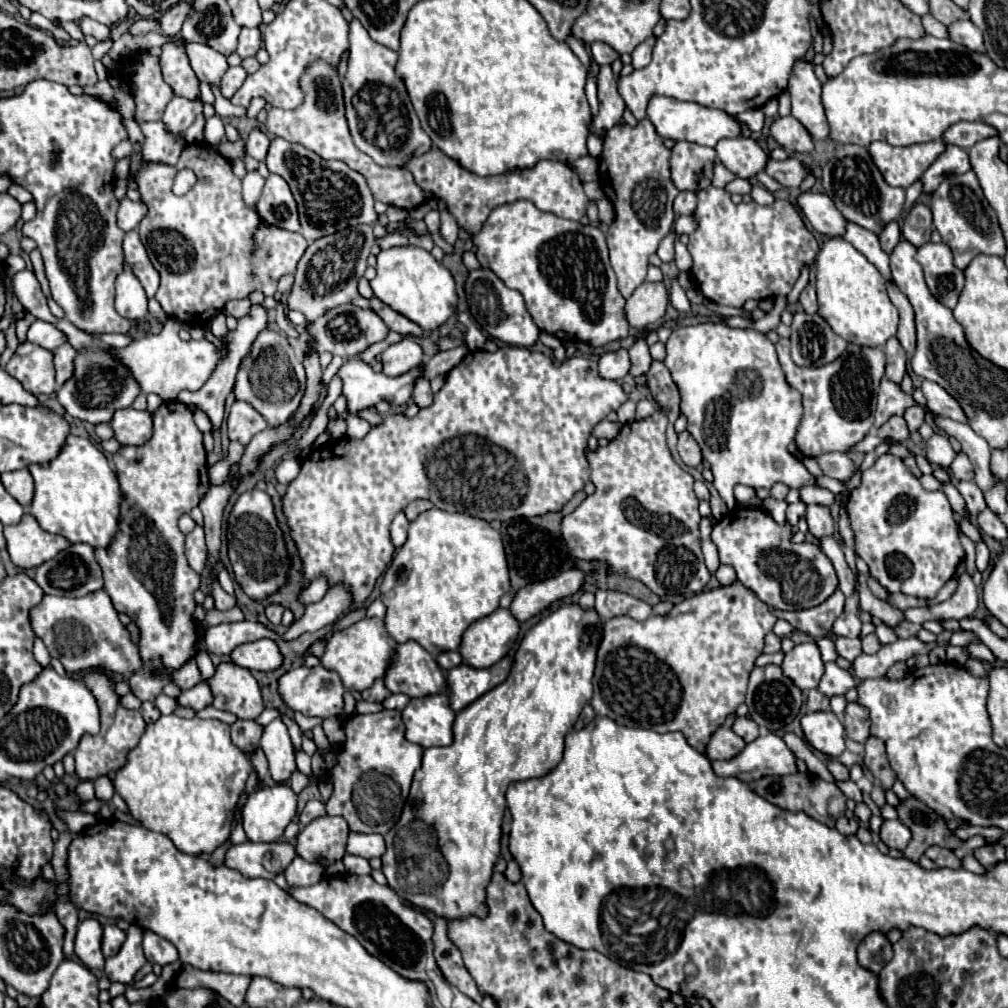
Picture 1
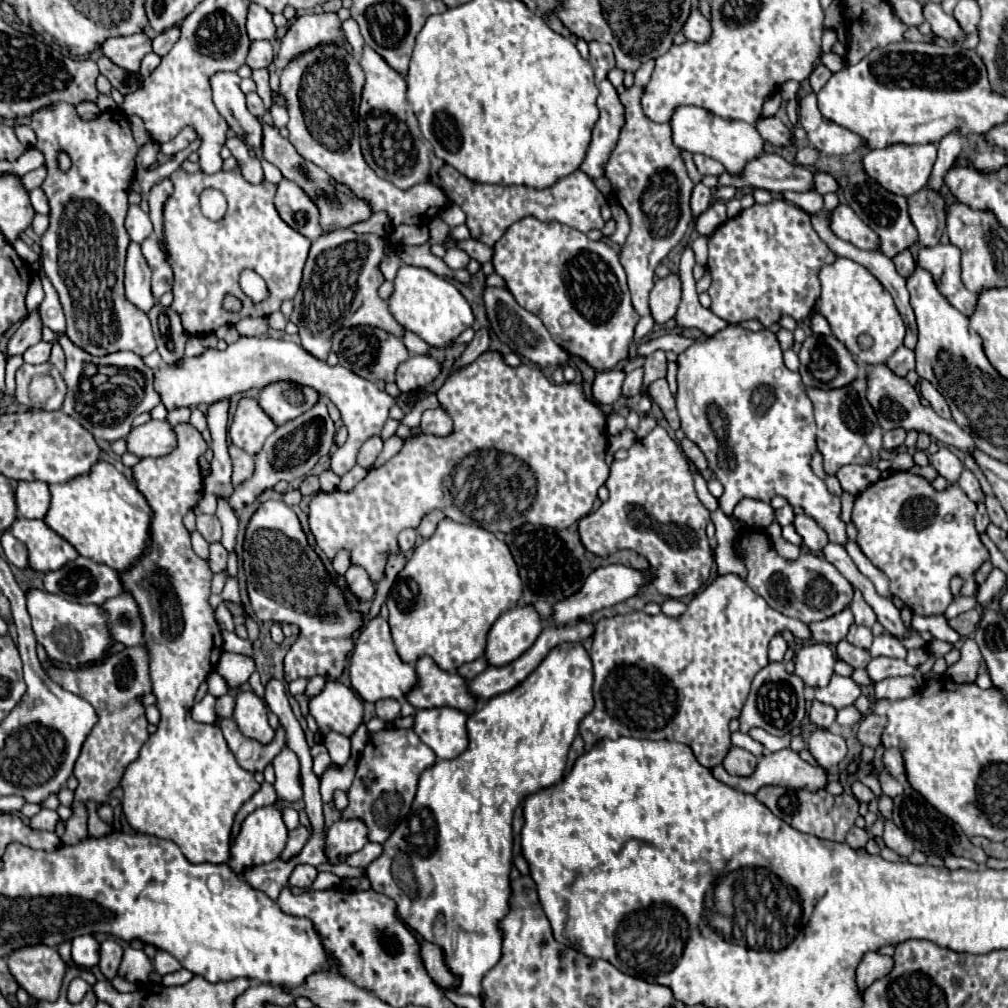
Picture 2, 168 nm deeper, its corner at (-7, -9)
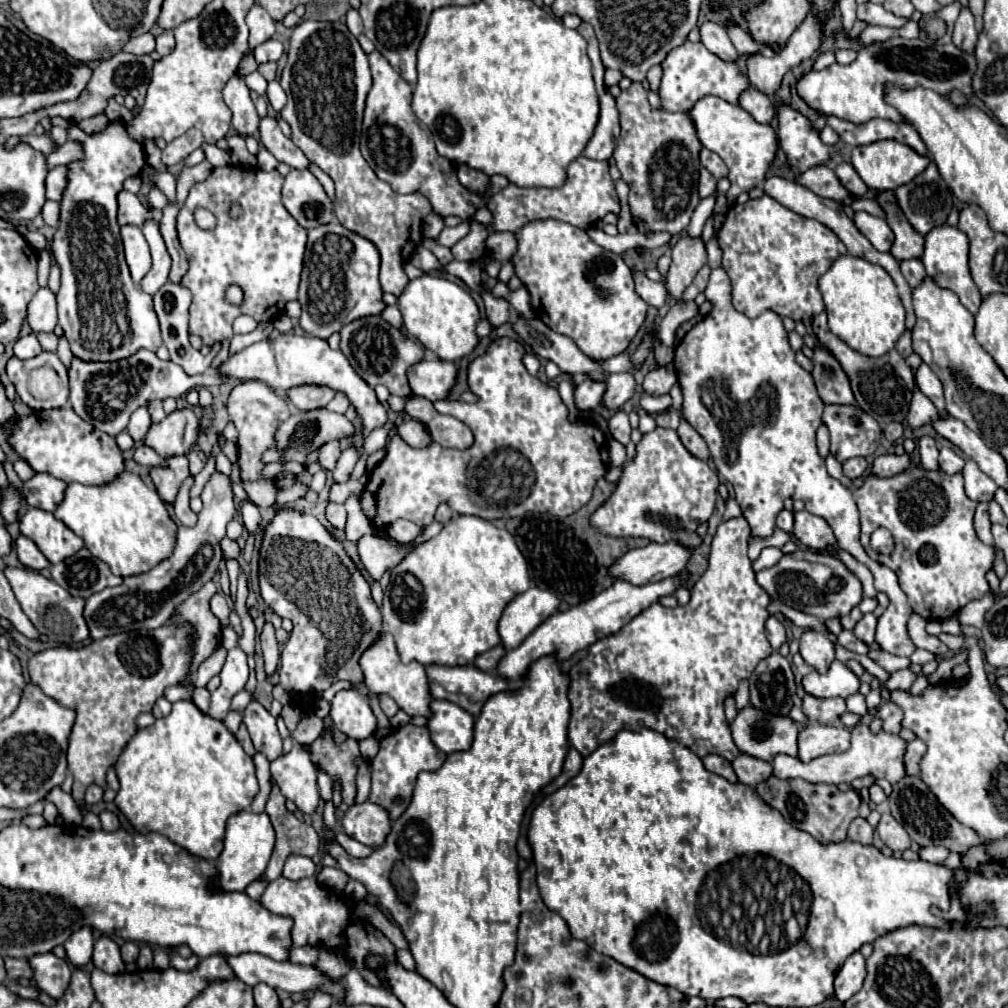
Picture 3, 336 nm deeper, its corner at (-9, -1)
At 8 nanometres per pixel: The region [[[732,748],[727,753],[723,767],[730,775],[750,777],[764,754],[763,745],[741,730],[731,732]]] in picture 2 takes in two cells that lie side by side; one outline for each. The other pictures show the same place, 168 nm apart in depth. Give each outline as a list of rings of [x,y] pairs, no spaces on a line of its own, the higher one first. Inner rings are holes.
[[[741,730],[731,732],[730,738],[732,746],[750,751],[755,756],[761,757],[765,752],[760,742],[751,738],[749,734],[743,733]]]
[[[732,746],[722,765],[730,775],[750,777],[757,767],[758,760],[759,757],[750,751]]]

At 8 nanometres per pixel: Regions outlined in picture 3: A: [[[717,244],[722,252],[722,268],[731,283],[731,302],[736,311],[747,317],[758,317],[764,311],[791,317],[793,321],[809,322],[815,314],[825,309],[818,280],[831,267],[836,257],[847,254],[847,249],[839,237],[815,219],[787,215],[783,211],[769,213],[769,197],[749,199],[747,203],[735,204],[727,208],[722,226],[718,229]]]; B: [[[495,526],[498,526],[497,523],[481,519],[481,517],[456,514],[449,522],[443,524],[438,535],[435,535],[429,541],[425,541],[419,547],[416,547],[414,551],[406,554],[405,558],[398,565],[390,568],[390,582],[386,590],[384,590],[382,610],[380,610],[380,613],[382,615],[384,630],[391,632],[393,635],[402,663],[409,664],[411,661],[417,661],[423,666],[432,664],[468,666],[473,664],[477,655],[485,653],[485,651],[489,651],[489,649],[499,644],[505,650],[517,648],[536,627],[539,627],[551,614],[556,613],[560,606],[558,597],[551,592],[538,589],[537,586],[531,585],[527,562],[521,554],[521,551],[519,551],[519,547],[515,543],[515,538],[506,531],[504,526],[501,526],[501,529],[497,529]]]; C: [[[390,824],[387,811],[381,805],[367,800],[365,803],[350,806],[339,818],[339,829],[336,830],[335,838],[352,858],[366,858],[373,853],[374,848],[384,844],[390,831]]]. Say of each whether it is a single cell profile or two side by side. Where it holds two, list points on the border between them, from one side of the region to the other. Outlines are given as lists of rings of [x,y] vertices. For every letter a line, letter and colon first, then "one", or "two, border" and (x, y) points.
A: one
B: two, border (531, 585), (523, 592), (517, 594), (504, 607), (498, 618), (497, 631), (500, 643)
C: two, border (339, 829), (360, 842), (374, 847)

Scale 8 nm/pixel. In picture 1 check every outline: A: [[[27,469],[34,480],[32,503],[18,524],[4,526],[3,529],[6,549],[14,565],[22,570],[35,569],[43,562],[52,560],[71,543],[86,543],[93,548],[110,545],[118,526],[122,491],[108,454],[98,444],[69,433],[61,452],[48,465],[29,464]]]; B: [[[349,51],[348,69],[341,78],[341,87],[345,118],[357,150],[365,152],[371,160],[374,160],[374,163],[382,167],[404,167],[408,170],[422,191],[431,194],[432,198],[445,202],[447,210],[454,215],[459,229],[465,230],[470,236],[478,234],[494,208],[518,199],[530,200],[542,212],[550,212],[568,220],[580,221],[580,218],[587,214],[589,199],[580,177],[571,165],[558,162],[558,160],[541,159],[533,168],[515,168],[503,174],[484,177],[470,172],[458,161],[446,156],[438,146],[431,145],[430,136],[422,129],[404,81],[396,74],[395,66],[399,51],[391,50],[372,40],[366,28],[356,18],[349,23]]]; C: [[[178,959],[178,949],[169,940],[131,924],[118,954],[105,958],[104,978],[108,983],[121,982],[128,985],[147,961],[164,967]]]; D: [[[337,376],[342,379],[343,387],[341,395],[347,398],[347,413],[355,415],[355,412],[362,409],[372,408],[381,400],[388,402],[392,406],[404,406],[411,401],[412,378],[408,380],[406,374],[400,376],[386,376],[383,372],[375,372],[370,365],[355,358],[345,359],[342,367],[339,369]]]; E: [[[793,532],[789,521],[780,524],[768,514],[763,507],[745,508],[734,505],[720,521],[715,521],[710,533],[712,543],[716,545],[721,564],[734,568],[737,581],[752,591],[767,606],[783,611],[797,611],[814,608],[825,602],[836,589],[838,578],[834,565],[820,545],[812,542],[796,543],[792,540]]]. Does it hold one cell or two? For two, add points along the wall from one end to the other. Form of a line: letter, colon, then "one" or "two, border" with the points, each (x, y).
A: two, border (26, 512), (44, 529), (63, 535), (71, 542)
B: two, border (431, 146), (423, 153), (413, 155), (403, 166)
C: two, border (143, 931), (142, 950), (147, 960)
D: one
E: one

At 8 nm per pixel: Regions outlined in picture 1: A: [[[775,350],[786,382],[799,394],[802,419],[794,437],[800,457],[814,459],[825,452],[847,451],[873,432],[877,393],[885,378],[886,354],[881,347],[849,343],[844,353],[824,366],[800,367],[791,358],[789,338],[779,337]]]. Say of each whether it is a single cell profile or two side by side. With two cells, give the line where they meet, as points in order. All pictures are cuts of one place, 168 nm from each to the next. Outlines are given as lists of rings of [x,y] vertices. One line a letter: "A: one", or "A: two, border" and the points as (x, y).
A: one

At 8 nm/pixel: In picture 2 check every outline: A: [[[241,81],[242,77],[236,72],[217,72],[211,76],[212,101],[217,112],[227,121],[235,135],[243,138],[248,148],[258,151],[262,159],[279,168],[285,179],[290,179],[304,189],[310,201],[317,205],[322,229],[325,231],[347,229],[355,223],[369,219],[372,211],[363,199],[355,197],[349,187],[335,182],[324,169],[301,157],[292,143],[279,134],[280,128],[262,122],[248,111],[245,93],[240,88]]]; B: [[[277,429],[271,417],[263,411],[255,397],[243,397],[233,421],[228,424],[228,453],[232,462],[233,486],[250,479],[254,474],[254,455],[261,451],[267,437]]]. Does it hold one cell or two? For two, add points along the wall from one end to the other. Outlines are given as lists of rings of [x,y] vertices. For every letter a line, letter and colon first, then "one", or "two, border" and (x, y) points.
A: two, border (261, 121), (262, 139), (258, 151)
B: two, border (229, 443), (233, 442), (253, 456)

